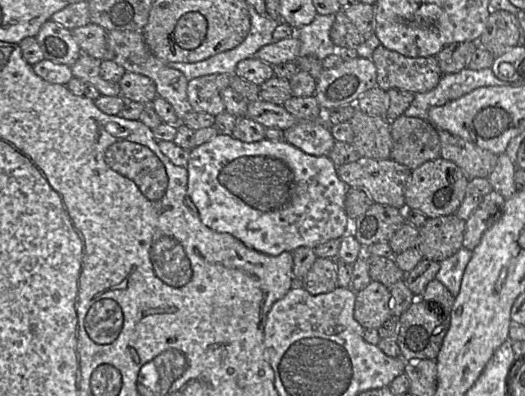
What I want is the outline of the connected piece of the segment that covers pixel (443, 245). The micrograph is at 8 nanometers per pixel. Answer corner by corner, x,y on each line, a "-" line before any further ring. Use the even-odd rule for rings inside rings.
455,214
427,218
419,227
417,249
423,258
441,262
463,247
465,220

